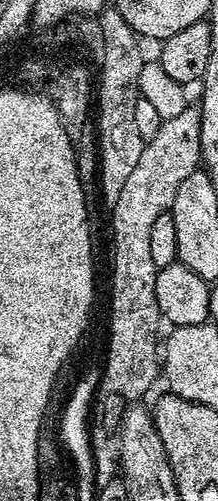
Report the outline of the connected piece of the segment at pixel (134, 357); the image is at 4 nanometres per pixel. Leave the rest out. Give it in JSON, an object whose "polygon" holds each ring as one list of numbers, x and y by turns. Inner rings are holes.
{"polygon":[[155,76,155,105,153,107,159,111,159,117,164,120,163,124,157,130,157,134,153,134,153,138,146,141,141,158,138,159,137,166,134,167,133,174,126,179,125,186,122,187,120,198,118,198,115,205,109,208,109,214,111,214,111,244,115,247,115,253,111,256,111,341,107,344,107,362,105,361,102,365,103,381,99,386,97,403,93,408,93,423,90,425,90,433,93,437,95,475,99,478,111,478,120,471,119,432,123,423,123,415,130,405,144,399,142,396,154,386,155,379,158,381,161,376,161,332,159,336,161,317,159,315,159,307,157,306,157,274,159,269,155,267,153,262,151,247,149,247,149,234,152,233,153,225,157,223,158,216,171,211,173,198,177,198,177,190,181,187,181,182,185,182,185,178,189,178,189,174,196,172,201,164,201,118,199,117,199,108,182,104,179,101,179,86,176,86,176,84,163,84,163,76]]}

